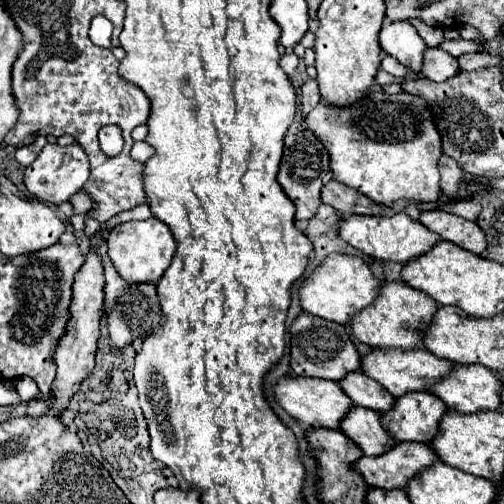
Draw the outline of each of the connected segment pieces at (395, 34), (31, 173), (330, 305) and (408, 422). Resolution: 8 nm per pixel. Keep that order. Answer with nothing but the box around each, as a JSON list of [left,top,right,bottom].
[[379,21,427,73],[25,143,89,205],[299,255,381,323],[381,393,447,443]]

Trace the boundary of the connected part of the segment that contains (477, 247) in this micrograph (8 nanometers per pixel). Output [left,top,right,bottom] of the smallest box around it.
[419,209,487,255]

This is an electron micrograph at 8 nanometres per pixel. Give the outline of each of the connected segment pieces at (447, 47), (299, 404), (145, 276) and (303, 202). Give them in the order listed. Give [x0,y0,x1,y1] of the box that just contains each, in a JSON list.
[[438,38,484,58],[273,377,353,431],[107,215,177,283],[279,129,331,219]]

